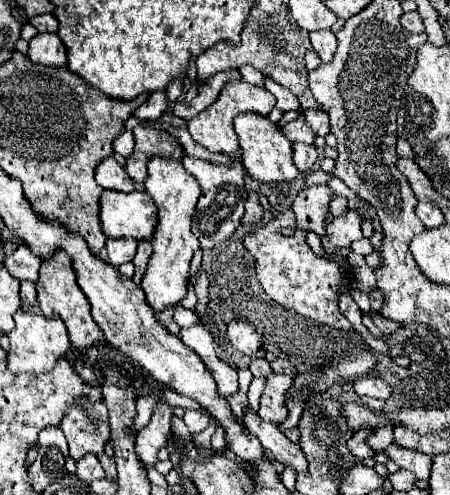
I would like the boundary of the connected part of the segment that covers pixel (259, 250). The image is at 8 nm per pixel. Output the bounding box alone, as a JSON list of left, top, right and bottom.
[243,209,351,329]

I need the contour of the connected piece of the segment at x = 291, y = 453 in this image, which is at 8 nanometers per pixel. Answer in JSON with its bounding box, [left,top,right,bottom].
[245,411,307,473]

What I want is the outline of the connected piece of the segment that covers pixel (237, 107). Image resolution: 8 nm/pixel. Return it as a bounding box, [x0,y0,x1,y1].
[187,81,275,157]

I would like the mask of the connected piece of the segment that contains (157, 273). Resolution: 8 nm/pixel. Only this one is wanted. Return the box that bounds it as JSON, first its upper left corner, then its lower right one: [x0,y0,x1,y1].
[141,157,201,313]

